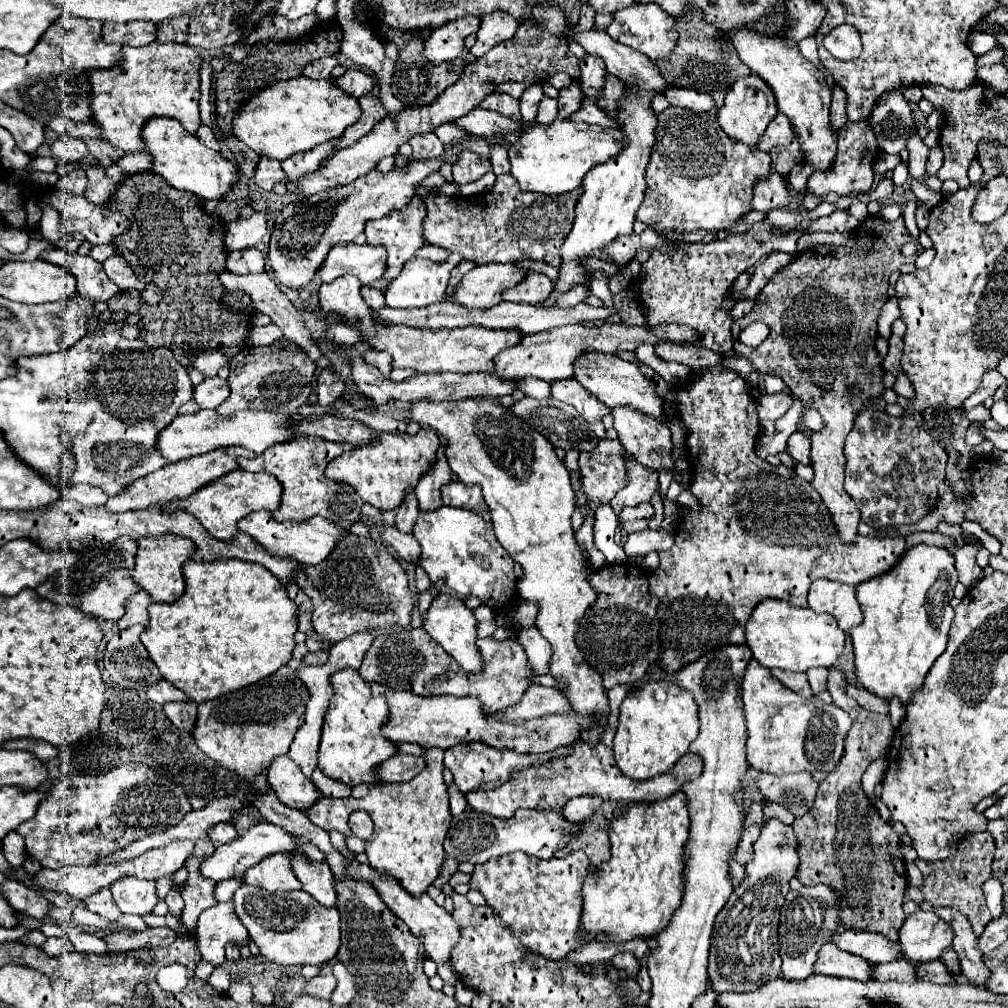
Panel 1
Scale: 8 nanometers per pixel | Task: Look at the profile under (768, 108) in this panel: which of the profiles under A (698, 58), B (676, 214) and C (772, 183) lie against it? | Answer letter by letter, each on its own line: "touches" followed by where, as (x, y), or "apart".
A: touches (729, 88)
B: touches (730, 136)
C: apart

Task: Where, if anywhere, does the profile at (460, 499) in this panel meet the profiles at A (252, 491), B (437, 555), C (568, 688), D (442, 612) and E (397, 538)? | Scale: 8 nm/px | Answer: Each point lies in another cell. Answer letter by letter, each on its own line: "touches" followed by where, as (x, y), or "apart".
A: apart
B: touches (462, 508)
C: touches (478, 487)
D: apart
E: apart

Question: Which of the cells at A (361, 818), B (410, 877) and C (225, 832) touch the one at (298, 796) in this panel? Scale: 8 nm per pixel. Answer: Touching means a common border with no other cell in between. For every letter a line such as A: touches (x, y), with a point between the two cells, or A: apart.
A: apart
B: touches (313, 803)
C: apart

